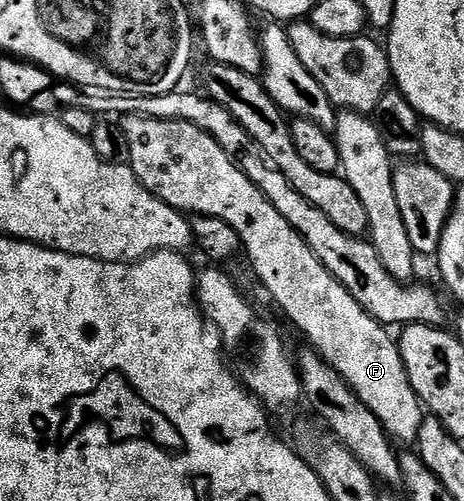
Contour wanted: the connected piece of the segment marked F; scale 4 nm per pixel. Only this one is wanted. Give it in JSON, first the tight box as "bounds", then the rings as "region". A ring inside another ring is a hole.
{"bounds":[120,116,424,443],"region":[[[125,116],[120,125],[128,140],[128,165],[134,175],[142,181],[144,188],[148,188],[148,192],[155,194],[173,210],[181,210],[187,216],[203,214],[216,220],[224,220],[224,224],[228,224],[228,228],[232,228],[236,236],[240,236],[244,258],[246,254],[255,276],[262,281],[263,288],[274,297],[275,304],[286,313],[287,320],[310,341],[307,343],[312,349],[350,385],[358,399],[378,417],[391,439],[399,443],[413,443],[420,432],[424,407],[408,380],[404,360],[391,331],[370,317],[370,313],[334,279],[332,272],[328,272],[324,264],[320,264],[320,260],[314,255],[312,248],[308,248],[300,232],[296,232],[296,228],[292,228],[292,224],[288,224],[288,220],[284,220],[284,216],[280,216],[280,212],[276,212],[276,208],[268,204],[260,188],[256,188],[256,184],[252,184],[252,180],[244,176],[242,169],[216,144],[216,140],[212,140],[208,132],[196,128],[196,124],[180,120]]]}

